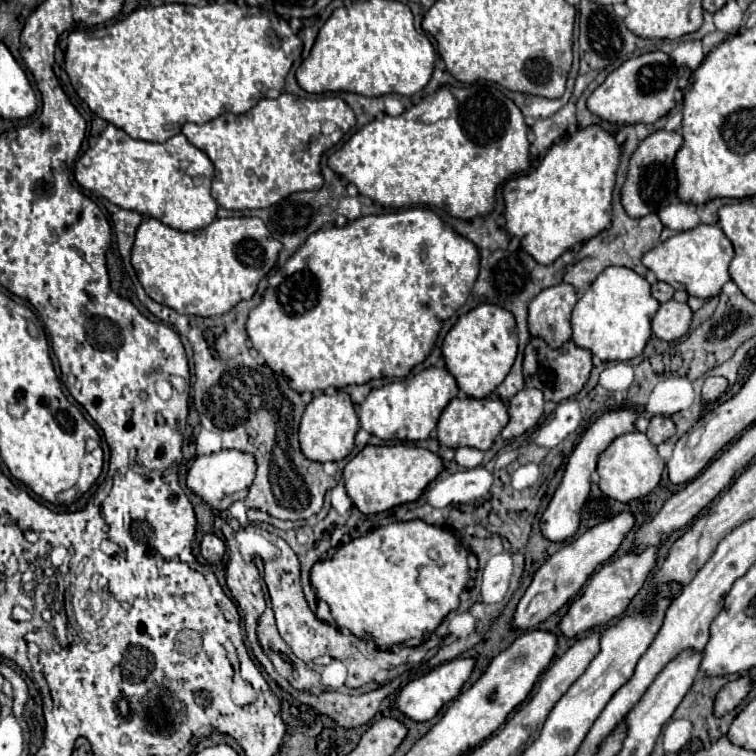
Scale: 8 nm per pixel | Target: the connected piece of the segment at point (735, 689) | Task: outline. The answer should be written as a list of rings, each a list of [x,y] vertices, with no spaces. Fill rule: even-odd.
[[[742,677],[736,679],[734,683],[726,683],[726,687],[722,687],[722,695],[718,695],[718,703],[714,703],[714,713],[718,717],[722,717],[724,713],[732,711],[750,691],[750,679]]]

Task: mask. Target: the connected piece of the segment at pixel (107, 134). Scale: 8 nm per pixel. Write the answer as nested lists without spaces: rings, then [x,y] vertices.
[[[108,125],[98,143],[78,159],[74,177],[84,189],[106,197],[110,203],[154,217],[178,231],[196,231],[216,219],[218,203],[210,195],[214,165],[182,133],[166,143],[150,143],[132,139],[122,129]]]

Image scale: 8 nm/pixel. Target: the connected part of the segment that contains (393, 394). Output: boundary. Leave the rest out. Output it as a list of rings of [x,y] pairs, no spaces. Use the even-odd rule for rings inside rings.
[[[426,367],[408,379],[388,383],[380,389],[372,389],[358,411],[360,427],[384,441],[422,441],[434,435],[442,409],[454,397],[458,397],[458,385],[448,369]]]

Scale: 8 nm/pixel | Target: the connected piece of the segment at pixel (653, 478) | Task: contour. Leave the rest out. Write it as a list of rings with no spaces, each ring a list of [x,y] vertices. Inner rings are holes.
[[[638,431],[616,437],[598,457],[598,475],[600,475],[598,485],[602,493],[622,503],[648,495],[660,483],[662,471],[664,471],[664,461],[660,459],[656,447],[644,433]]]

